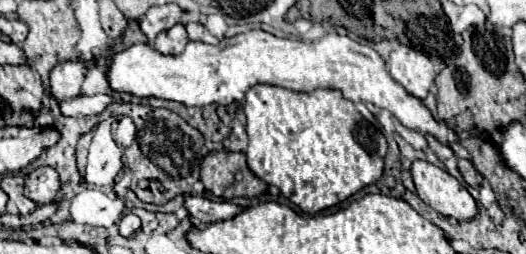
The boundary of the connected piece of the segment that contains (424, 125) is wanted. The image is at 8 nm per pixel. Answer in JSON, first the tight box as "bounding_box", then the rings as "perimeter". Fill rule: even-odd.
{"bounding_box":[107,30,455,146],"perimeter":[[[249,30],[223,38],[217,46],[191,40],[181,54],[163,54],[151,44],[133,44],[111,56],[107,64],[107,84],[113,92],[127,92],[139,98],[155,96],[185,106],[227,106],[241,100],[255,84],[273,84],[299,92],[339,88],[343,96],[353,102],[369,102],[389,110],[409,130],[435,136],[445,146],[453,146],[455,142],[451,138],[451,126],[443,120],[435,120],[431,110],[387,72],[383,58],[371,46],[337,32],[325,34],[315,42],[303,42],[277,38],[263,30]]]}

